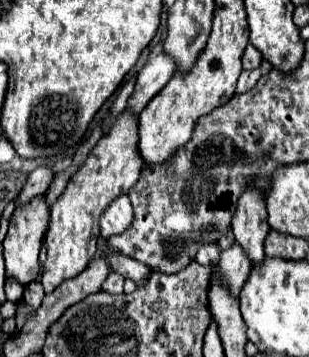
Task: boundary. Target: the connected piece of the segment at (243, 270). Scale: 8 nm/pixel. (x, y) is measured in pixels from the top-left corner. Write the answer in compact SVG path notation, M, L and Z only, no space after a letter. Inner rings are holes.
M233 243L229 249L221 251L219 257L219 279L223 279L223 283L231 289L233 297L239 297L241 285L245 283L249 271L251 271L251 261L249 257L245 257L245 251L241 251L241 245Z

